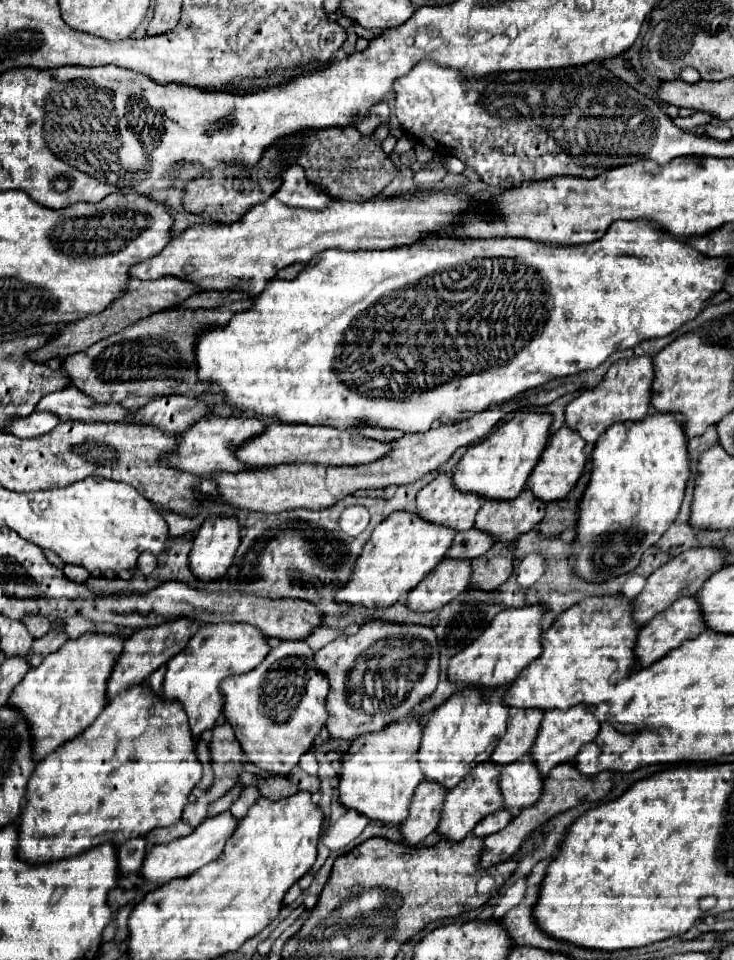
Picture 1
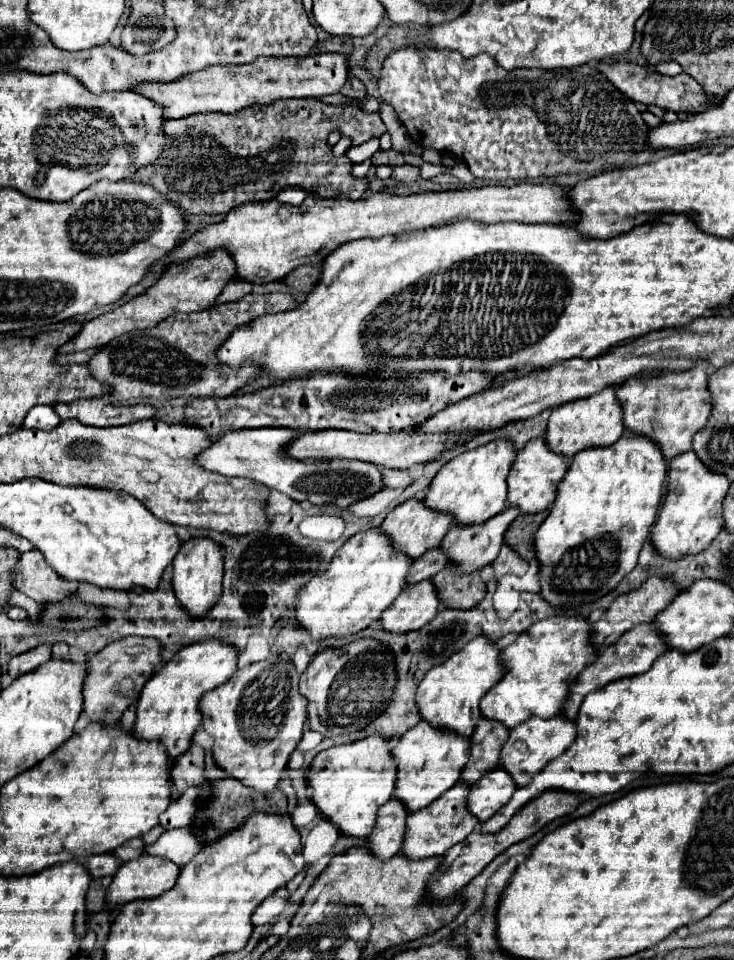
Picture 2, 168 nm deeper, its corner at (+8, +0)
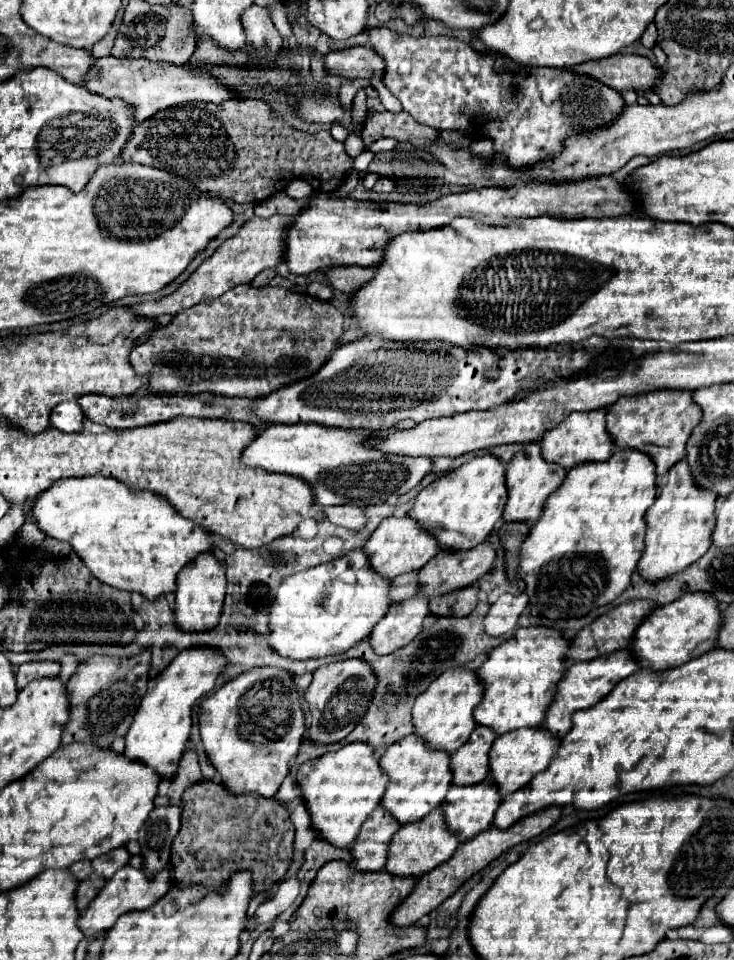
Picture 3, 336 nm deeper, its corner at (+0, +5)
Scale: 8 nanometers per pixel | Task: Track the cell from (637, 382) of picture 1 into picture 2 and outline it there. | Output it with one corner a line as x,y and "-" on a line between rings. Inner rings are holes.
606,387
604,391
600,391
588,399
572,401
572,403
552,409
544,441
550,451
572,459
582,449
608,447
608,445
616,443
622,433
624,433
622,407
616,401
616,387

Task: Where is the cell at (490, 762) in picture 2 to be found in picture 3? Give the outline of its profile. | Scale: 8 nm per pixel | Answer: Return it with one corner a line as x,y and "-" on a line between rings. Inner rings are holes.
476,726
470,734
468,742
452,754
452,784
456,786
472,786
488,778
488,752
492,748
496,734
488,730
488,726

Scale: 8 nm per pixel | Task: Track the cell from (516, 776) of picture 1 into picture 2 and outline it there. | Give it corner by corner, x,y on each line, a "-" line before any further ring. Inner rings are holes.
504,769
490,771
472,787
472,791
466,797
466,807
472,817
478,819
478,823
484,823
490,819
516,791
516,785
512,783
512,777

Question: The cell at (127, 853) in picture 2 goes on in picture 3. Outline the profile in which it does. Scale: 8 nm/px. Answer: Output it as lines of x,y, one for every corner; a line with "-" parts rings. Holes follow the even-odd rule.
122,846
122,848
116,848
116,850
112,850
112,852
96,858
96,860
92,862
92,866
94,866
94,872
96,872
96,874
100,874
100,876
104,876
104,878
108,880
108,878
112,878
122,866
126,866
126,864
130,862
130,858
132,858
130,852

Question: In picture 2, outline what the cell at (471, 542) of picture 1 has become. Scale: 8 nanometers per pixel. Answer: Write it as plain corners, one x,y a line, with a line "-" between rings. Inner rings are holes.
432,549
412,563
412,567
406,575
406,583
414,585
414,583
420,583
420,581
426,581
432,575
436,575
436,571
442,571
446,565
448,565
448,559
442,553
442,549

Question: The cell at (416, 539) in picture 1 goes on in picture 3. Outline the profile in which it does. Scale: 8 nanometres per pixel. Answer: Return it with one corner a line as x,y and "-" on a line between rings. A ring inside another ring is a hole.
356,548
332,562
286,576
270,608
270,646
288,658
306,660
328,654
342,654
364,640
376,622
388,612
388,590
392,580
380,578
368,566
362,548

